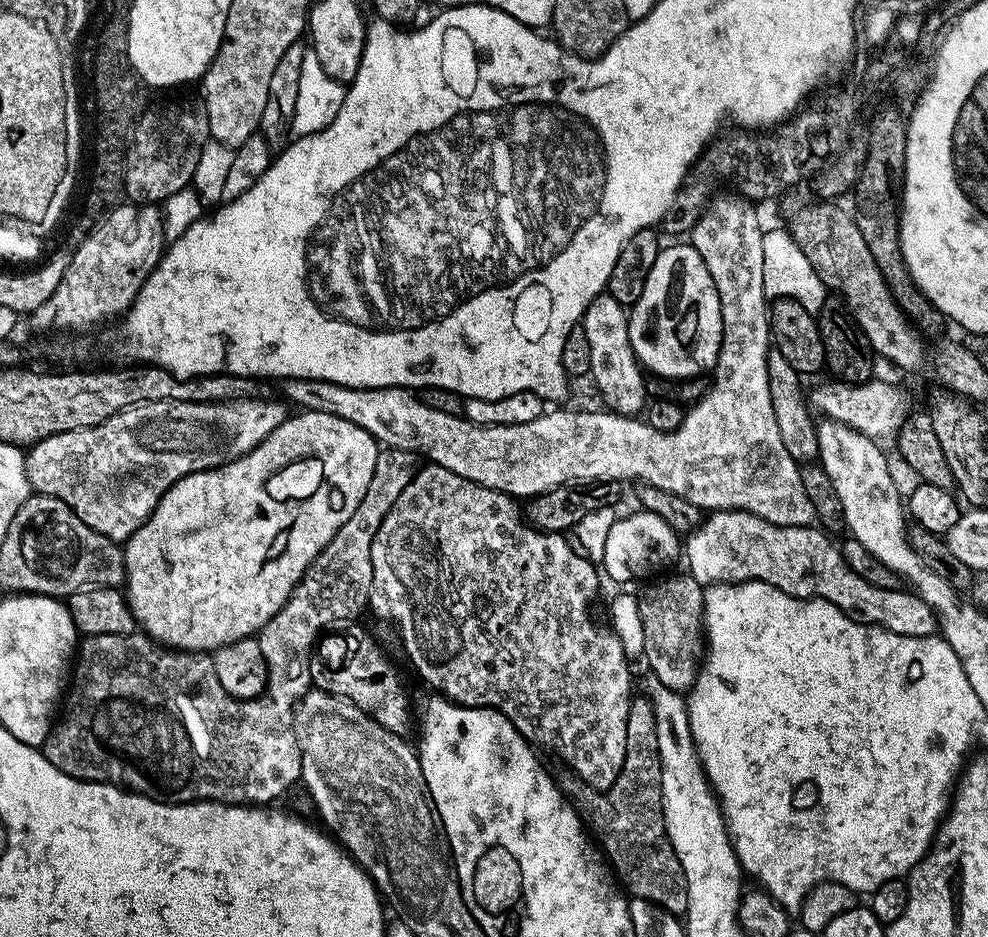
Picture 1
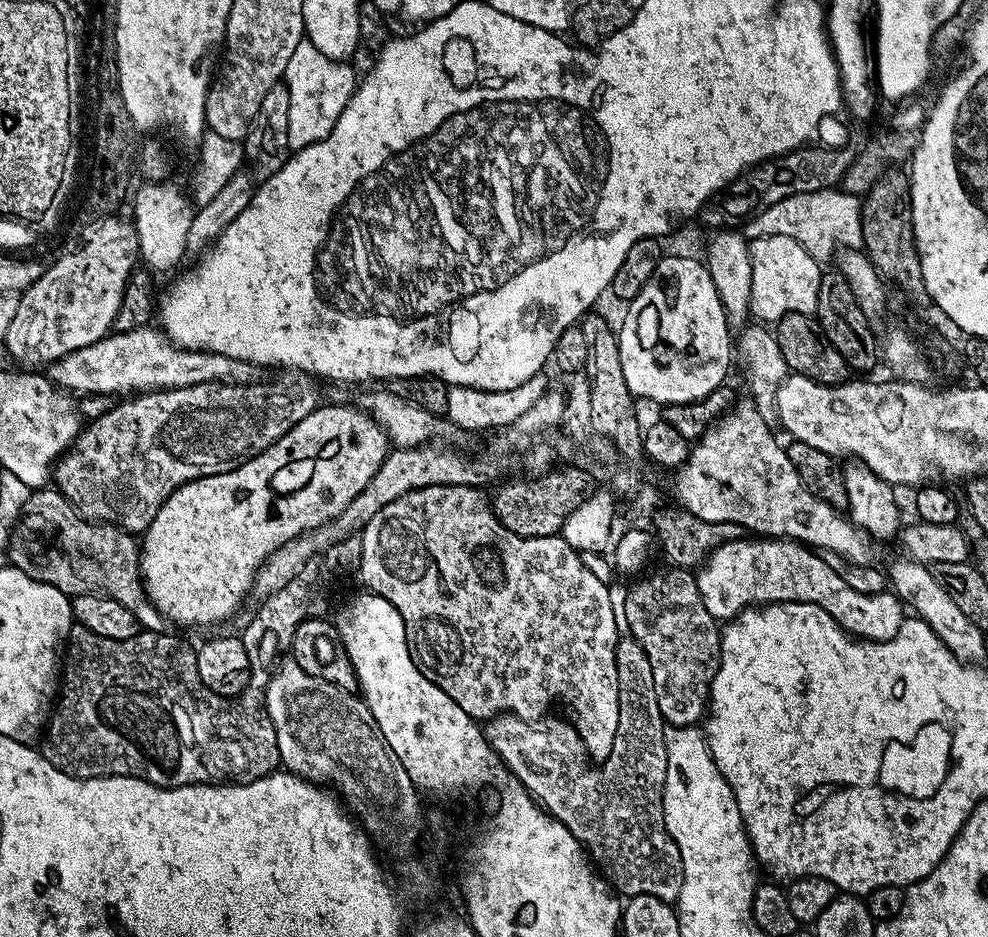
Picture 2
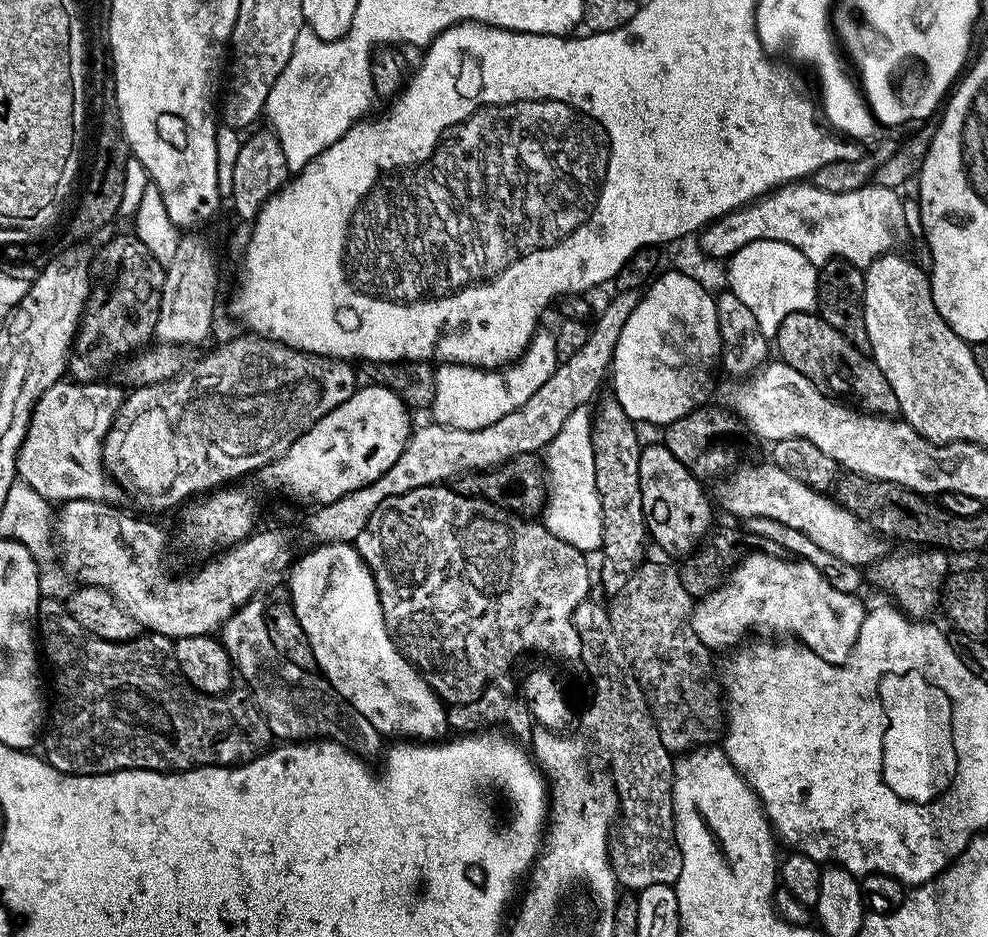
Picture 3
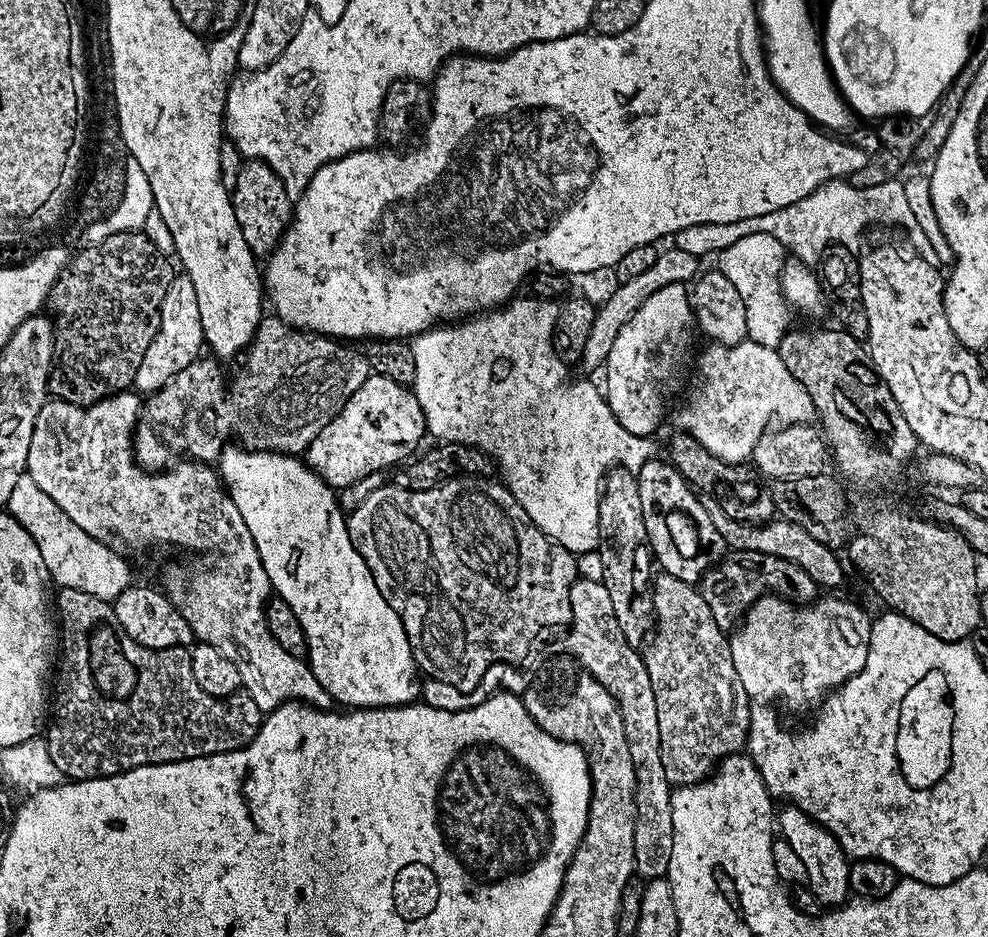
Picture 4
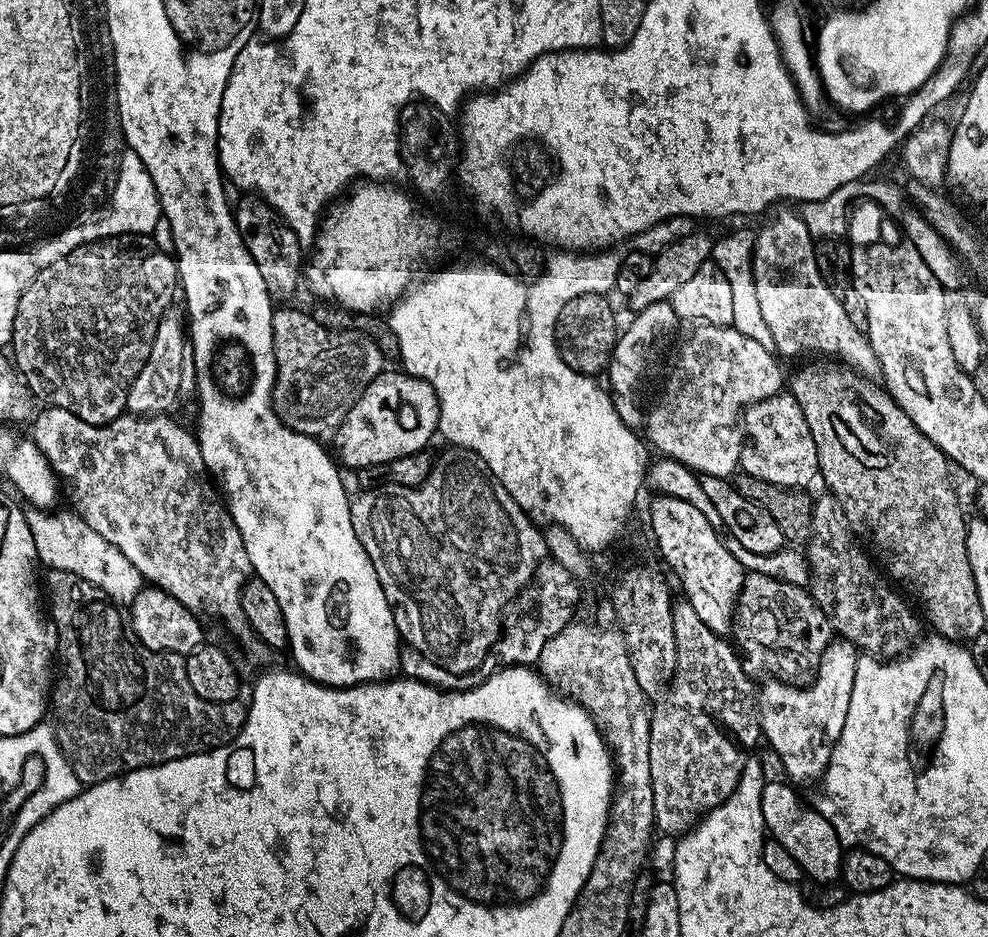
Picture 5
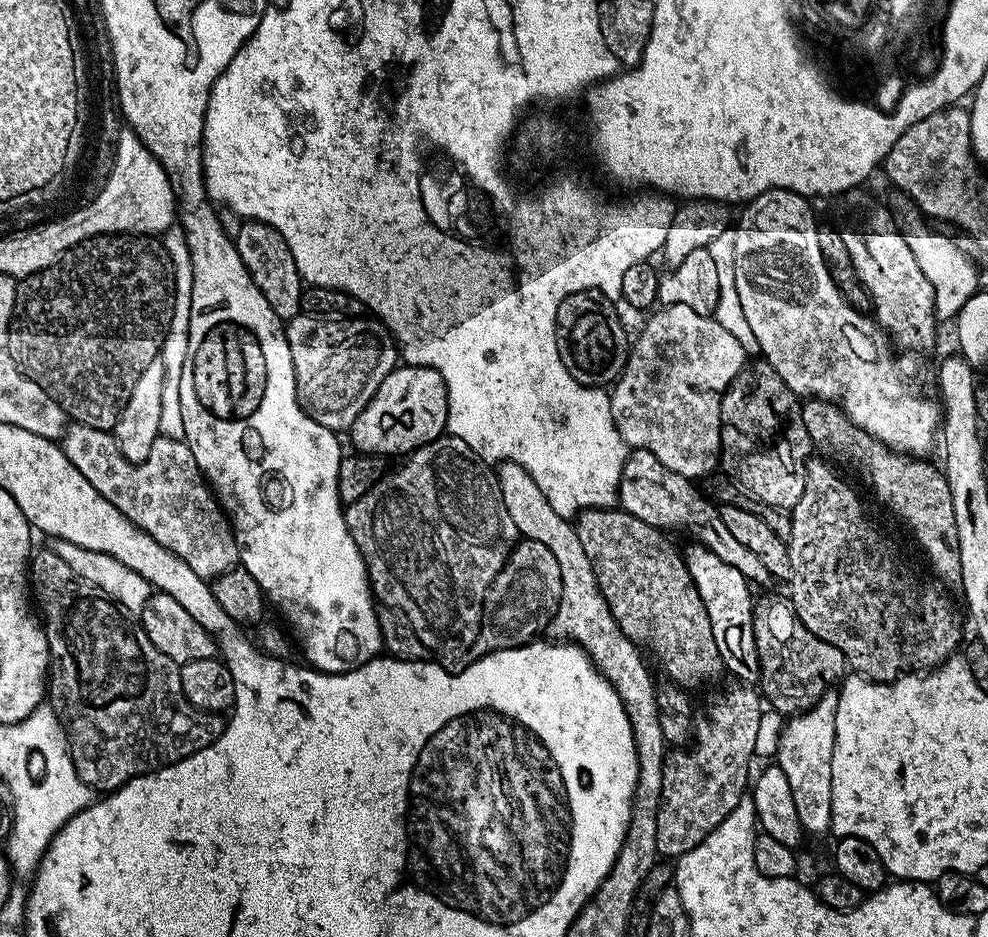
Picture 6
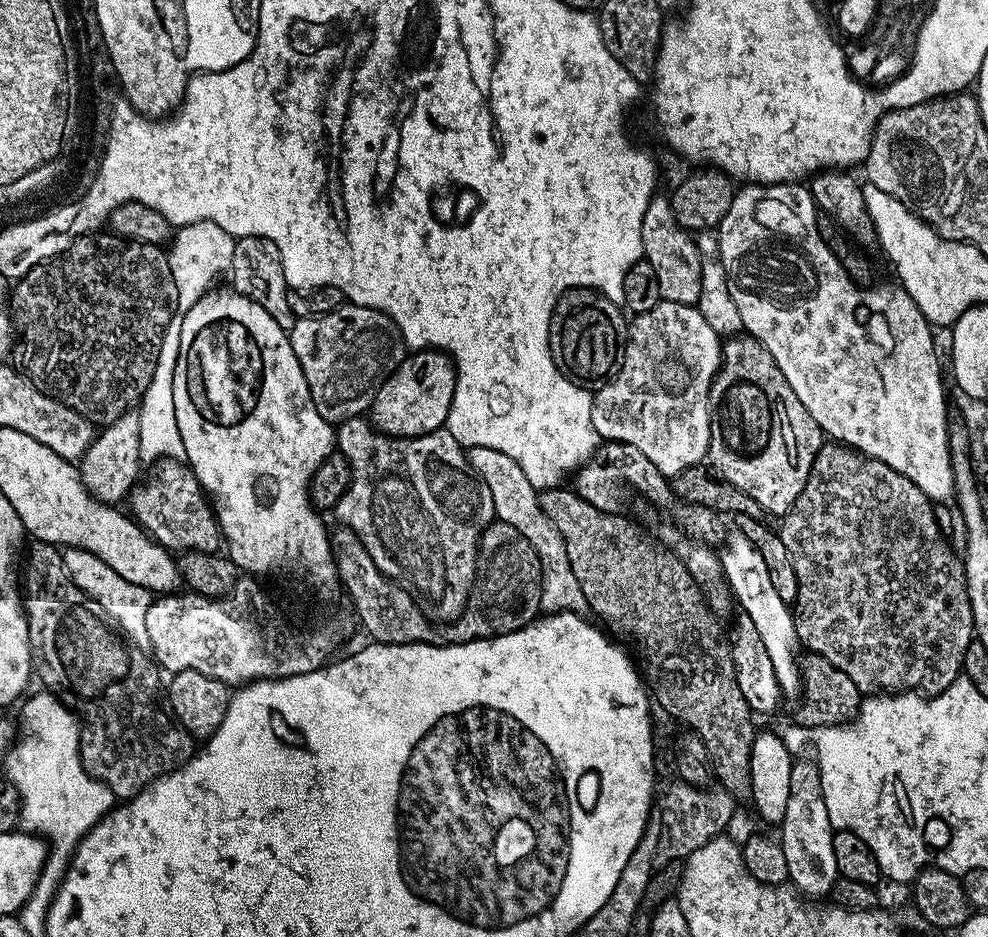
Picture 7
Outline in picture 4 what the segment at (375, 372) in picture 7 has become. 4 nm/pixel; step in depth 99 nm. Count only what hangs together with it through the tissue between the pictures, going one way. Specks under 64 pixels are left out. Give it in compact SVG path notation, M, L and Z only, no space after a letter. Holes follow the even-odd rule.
M275 314L265 315L256 327L256 339L243 357L244 369L236 376L236 388L228 388L227 382L220 377L220 368L216 365L219 363L215 359L197 358L190 366L186 366L186 370L174 374L166 386L147 397L142 408L142 419L134 433L134 455L137 461L148 470L163 469L169 463L164 440L168 444L176 444L180 440L191 459L216 462L231 441L228 440L231 436L241 436L245 440L241 441L252 450L303 453L318 430L322 430L322 426L329 424L340 413L350 394L354 394L354 390L358 390L358 386L362 386L370 374L369 357L352 348L355 347L331 336L293 328Z

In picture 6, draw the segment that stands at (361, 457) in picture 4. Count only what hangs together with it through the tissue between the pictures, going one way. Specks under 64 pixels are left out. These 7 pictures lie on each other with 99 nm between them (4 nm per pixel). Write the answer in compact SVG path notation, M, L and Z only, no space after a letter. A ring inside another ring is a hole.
M404 364L392 369L370 402L352 423L350 435L357 453L389 458L407 457L416 448L445 435L448 427L448 391L438 370L421 364Z

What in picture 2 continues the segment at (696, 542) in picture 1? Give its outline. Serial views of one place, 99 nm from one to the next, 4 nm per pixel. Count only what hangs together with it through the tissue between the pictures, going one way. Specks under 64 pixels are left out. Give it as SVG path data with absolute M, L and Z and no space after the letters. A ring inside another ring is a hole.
M743 538L728 541L709 553L695 577L706 610L710 610L718 622L731 620L745 608L797 600L822 606L845 632L860 640L875 642L894 638L906 619L906 608L899 596L888 590L876 594L857 592L826 564L819 551L795 540Z

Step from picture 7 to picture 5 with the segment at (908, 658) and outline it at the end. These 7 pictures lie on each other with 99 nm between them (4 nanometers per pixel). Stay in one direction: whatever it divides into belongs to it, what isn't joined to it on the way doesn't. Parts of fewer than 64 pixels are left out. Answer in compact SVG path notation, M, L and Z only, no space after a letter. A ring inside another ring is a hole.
M831 494L823 495L817 495L813 499L812 530L806 544L812 597L832 621L833 629L841 637L851 640L861 653L877 658L899 657L917 643L921 635L921 617L914 611L911 603L908 605L895 592L897 589L889 583L885 573L872 565L873 557L861 547L857 537L849 530L844 521L842 506L836 501L836 497Z

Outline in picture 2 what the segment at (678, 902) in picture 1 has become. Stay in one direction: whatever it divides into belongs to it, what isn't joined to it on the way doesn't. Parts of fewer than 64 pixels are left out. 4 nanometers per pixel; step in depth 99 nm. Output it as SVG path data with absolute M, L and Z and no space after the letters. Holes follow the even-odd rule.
M621 638L616 643L616 665L618 666L618 734L614 734L614 746L610 750L610 754L595 766L586 755L583 747L575 746L576 748L572 748L572 744L568 740L560 740L555 744L552 741L551 730L543 728L543 723L523 720L511 714L497 714L491 717L483 725L484 737L488 739L495 752L500 755L500 760L507 766L509 772L516 775L549 814L558 822L562 822L566 826L566 830L570 830L570 834L574 834L574 838L578 838L578 842L584 845L589 857L595 861L599 871L607 877L613 889L619 890L621 893L624 891L625 897L628 898L638 894L650 894L654 898L675 902L680 899L680 891L684 881L684 860L680 857L680 851L674 842L674 838L666 830L666 822L664 821L664 787L666 786L666 762L668 761L666 758L666 742L664 741L666 725L658 710L658 694L654 694L654 670L650 670L650 658L646 658L646 650L642 650L640 643L631 638Z

